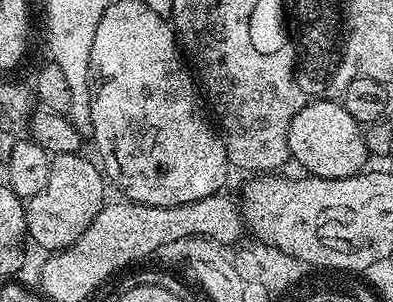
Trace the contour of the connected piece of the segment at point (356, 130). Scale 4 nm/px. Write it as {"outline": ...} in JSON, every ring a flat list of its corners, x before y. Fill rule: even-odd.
{"outline":[[316,99,305,105,289,125,291,159,317,179,340,179,360,174,368,166,369,156,363,140,364,128,344,109,342,102]]}

